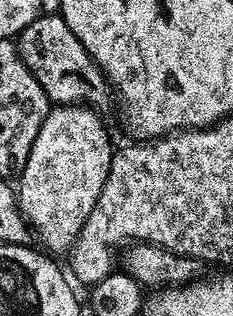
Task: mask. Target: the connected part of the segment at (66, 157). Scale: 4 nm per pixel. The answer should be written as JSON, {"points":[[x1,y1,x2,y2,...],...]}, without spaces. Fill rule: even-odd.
{"points":[[60,104,48,111,41,122,41,130,37,130,37,138,33,138,33,150,29,150,29,158,17,177,17,195,23,219,33,229,34,239,36,236,48,253,70,253,89,214,93,214,93,206,97,206,101,198,113,155,111,136,103,125,103,119,100,113,86,104]]}

